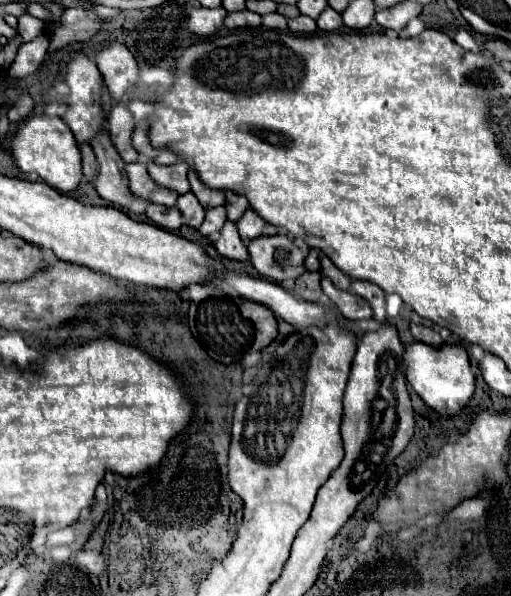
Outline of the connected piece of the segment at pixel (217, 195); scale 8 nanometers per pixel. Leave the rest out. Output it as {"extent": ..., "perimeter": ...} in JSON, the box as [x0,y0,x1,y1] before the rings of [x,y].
{"extent":[188,170,224,210],"perimeter":[[[188,170],[188,180],[190,180],[190,186],[192,186],[192,194],[198,198],[198,202],[202,204],[204,210],[224,204],[224,192],[200,184],[200,180],[198,180],[194,170]]]}

